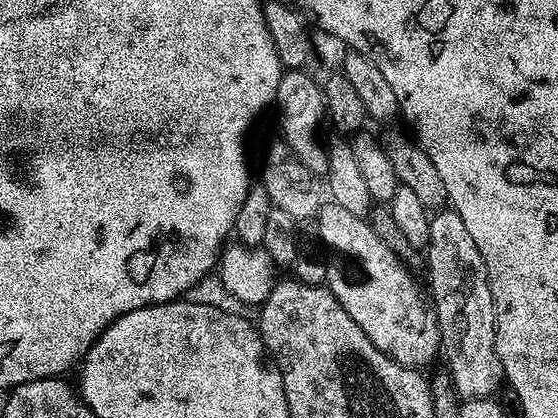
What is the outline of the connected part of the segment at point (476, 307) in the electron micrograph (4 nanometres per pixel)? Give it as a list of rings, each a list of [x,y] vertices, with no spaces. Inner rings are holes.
[[[450,208],[440,209],[431,214],[429,224],[429,240],[425,247],[425,275],[431,285],[430,297],[433,299],[435,319],[439,322],[439,340],[441,343],[441,358],[445,369],[452,376],[455,391],[460,396],[491,396],[495,389],[504,385],[501,360],[495,347],[495,305],[493,292],[487,282],[487,269],[481,252],[477,252],[477,244],[473,244],[473,236],[469,236],[461,216]]]

